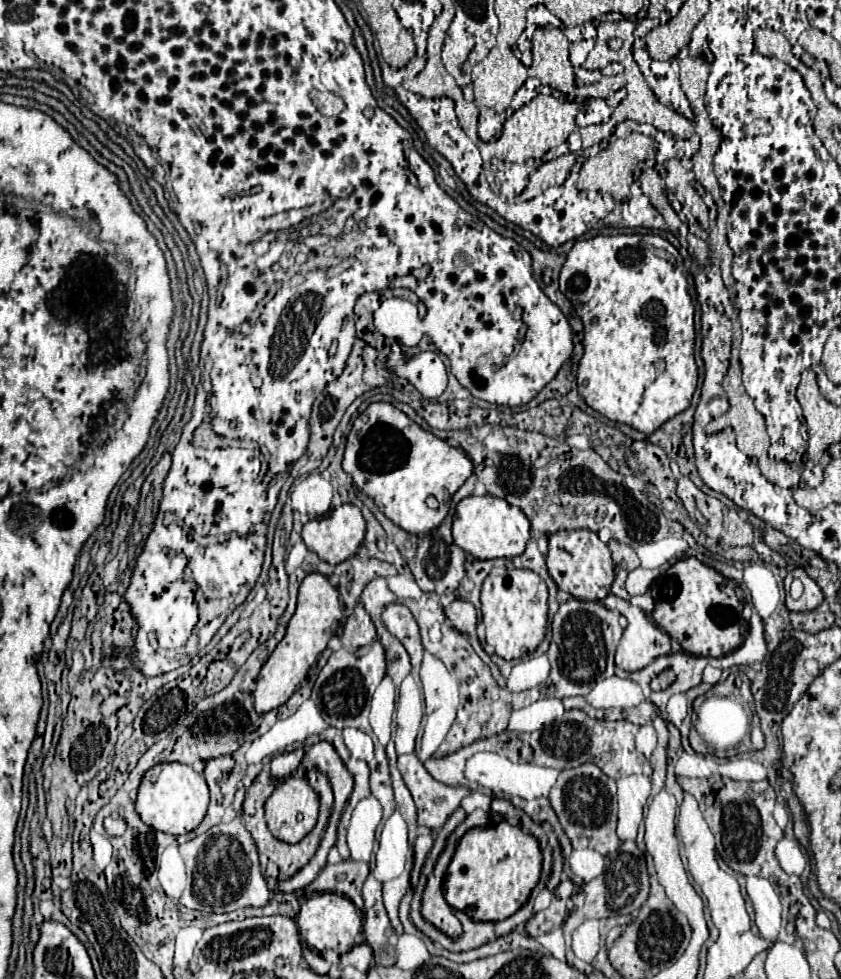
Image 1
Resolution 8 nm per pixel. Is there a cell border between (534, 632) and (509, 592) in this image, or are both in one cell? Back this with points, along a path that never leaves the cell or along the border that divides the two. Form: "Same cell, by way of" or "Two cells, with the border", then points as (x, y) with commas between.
Same cell, by way of (514, 616)

